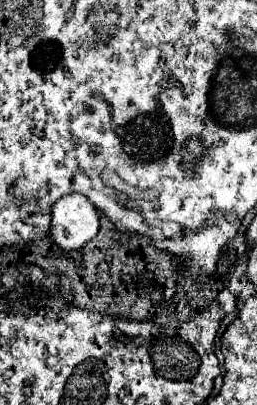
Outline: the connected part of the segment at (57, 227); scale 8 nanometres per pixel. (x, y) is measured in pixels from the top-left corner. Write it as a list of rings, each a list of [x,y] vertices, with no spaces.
[[[67,195],[53,205],[53,241],[61,249],[81,249],[99,231],[99,215],[83,195]]]

